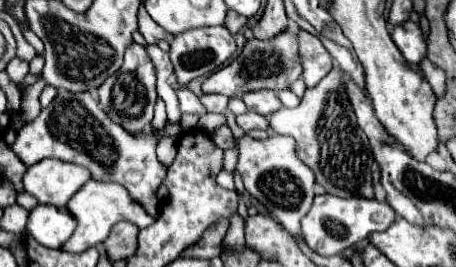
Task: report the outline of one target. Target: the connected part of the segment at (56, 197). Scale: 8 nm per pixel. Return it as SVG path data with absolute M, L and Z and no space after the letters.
M43 159L27 167L23 175L23 189L37 197L39 203L65 207L71 195L87 181L87 169L59 159Z

